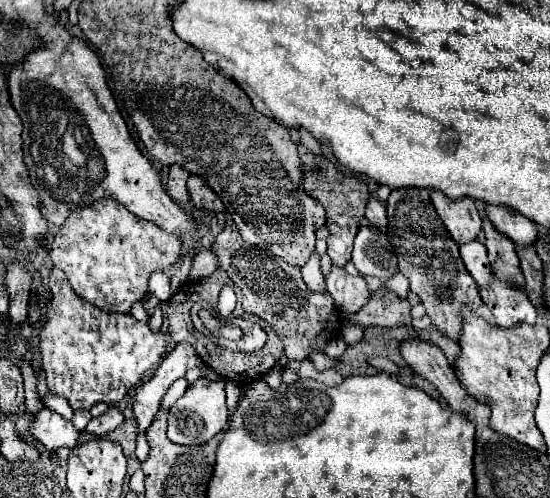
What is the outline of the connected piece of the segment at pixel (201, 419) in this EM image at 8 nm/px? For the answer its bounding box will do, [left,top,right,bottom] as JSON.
[168,379,228,445]

